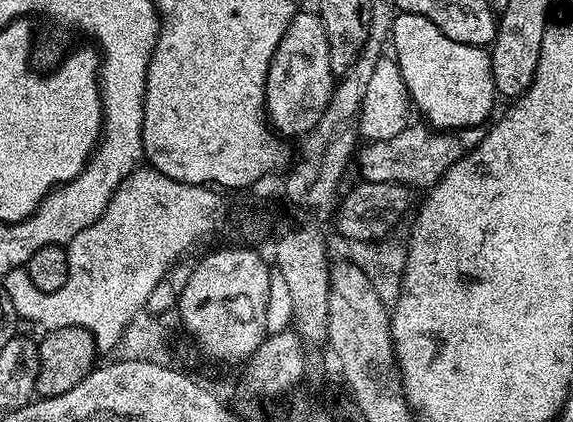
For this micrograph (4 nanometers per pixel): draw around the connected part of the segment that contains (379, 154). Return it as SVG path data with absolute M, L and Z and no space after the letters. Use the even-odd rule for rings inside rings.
M410 124L391 140L370 142L356 155L355 166L366 182L394 182L400 186L428 188L445 175L447 168L461 159L463 147L456 133L434 132L428 125Z

